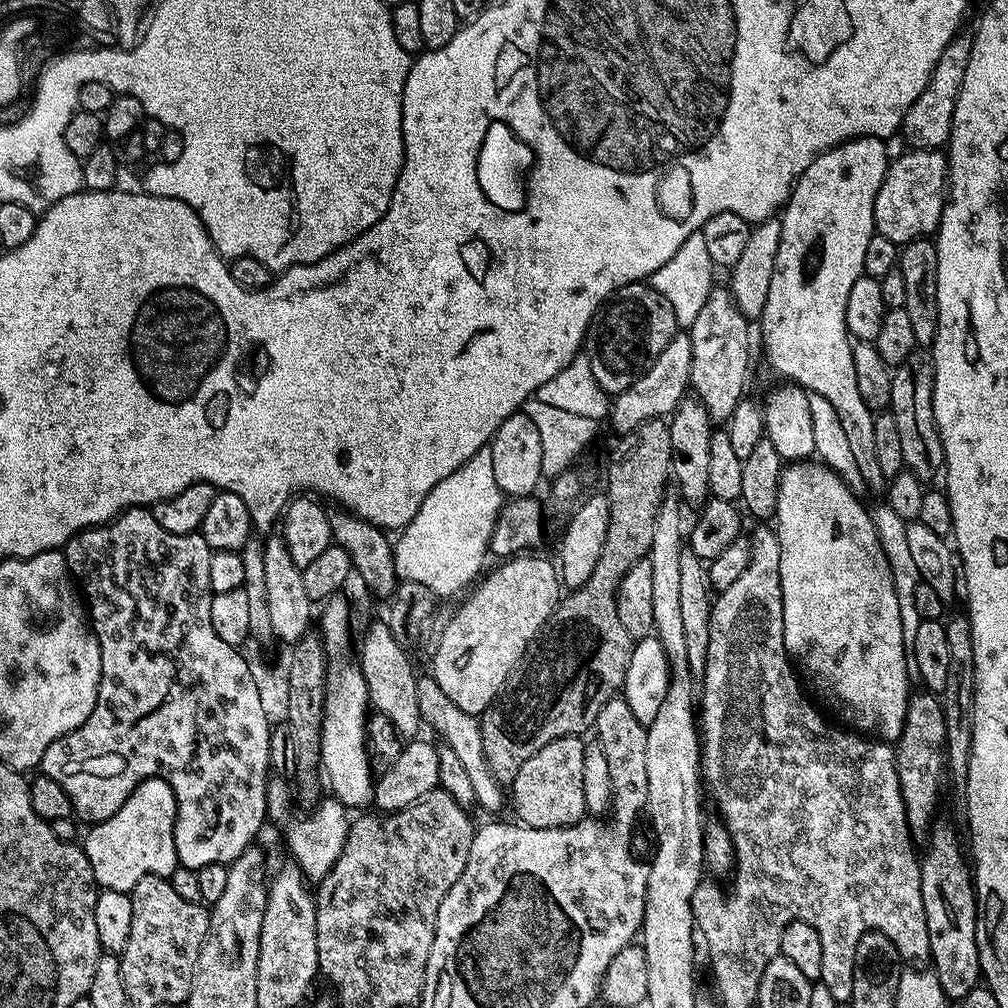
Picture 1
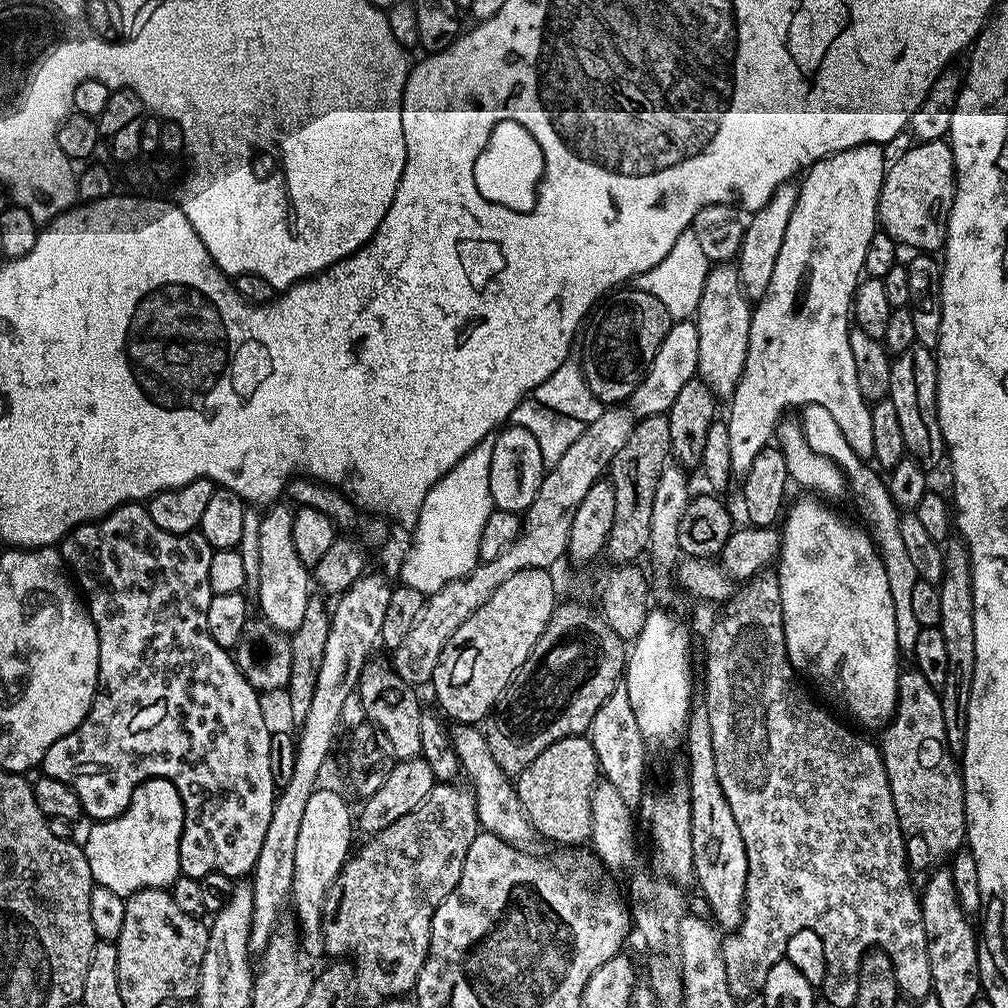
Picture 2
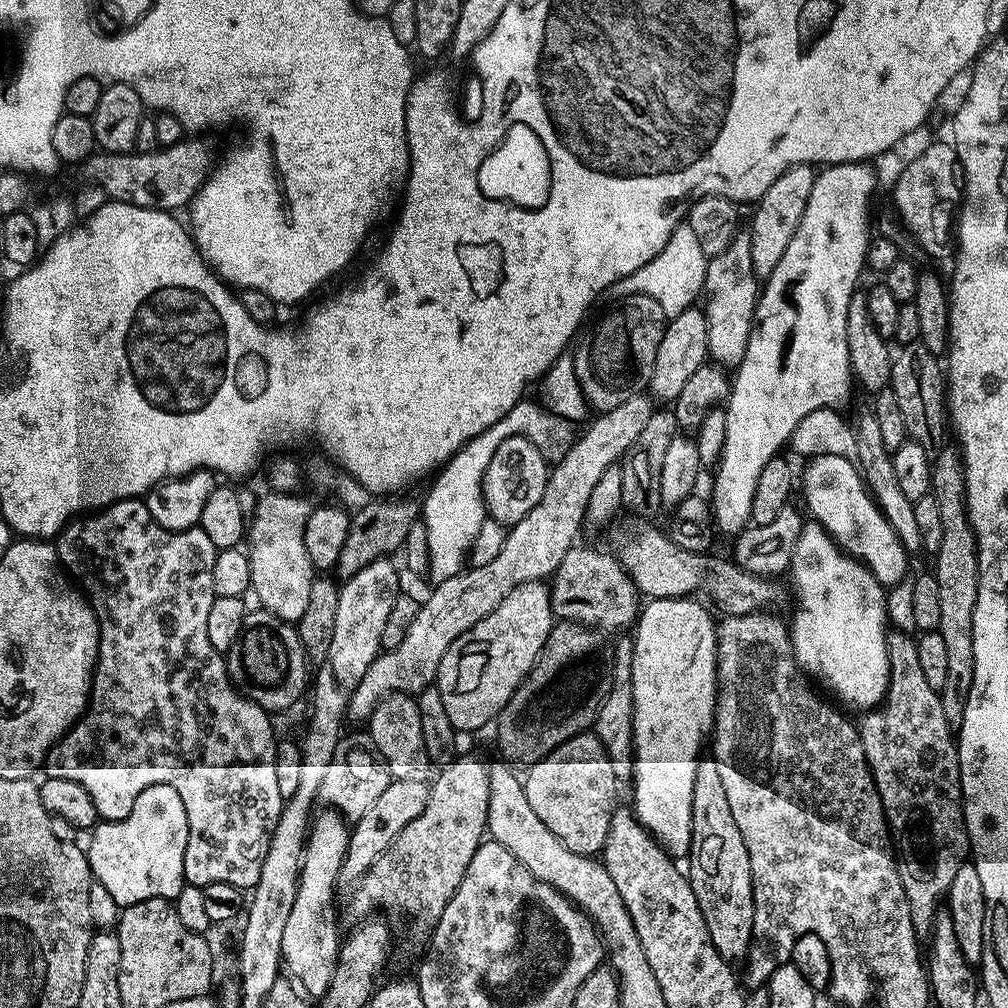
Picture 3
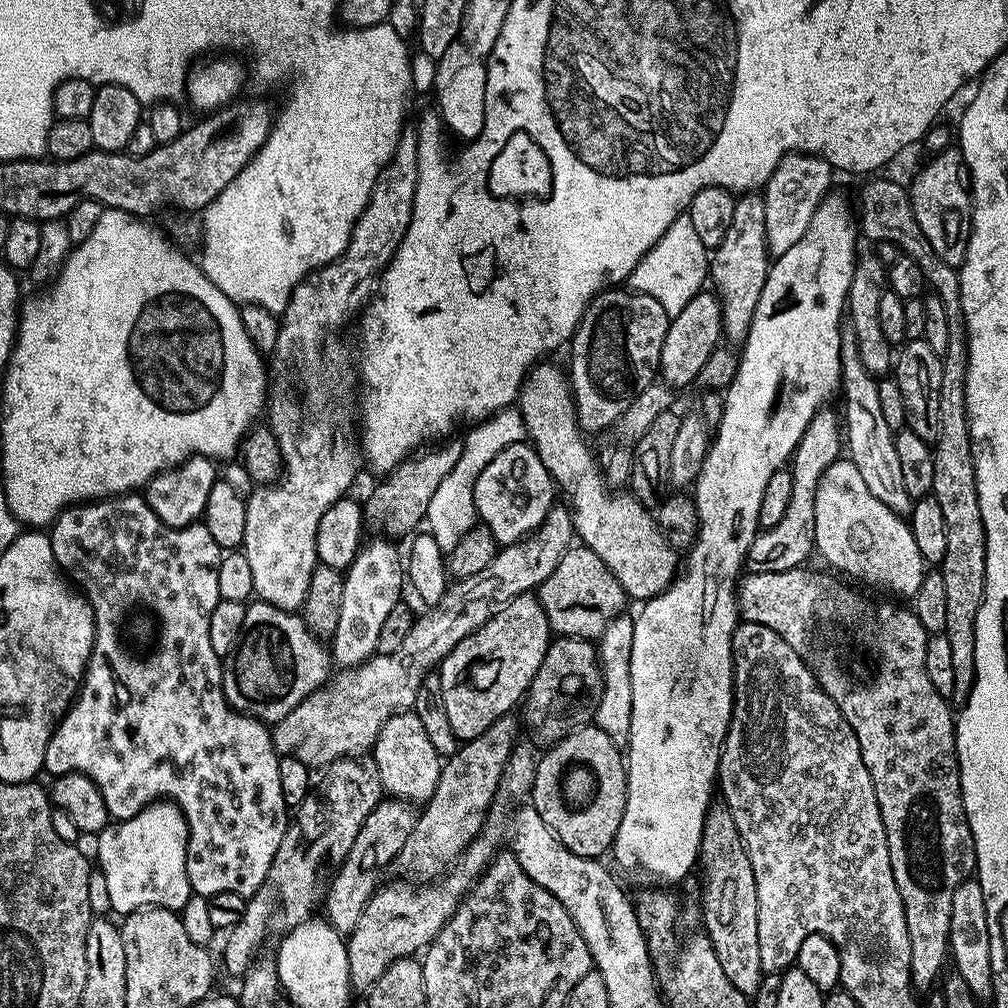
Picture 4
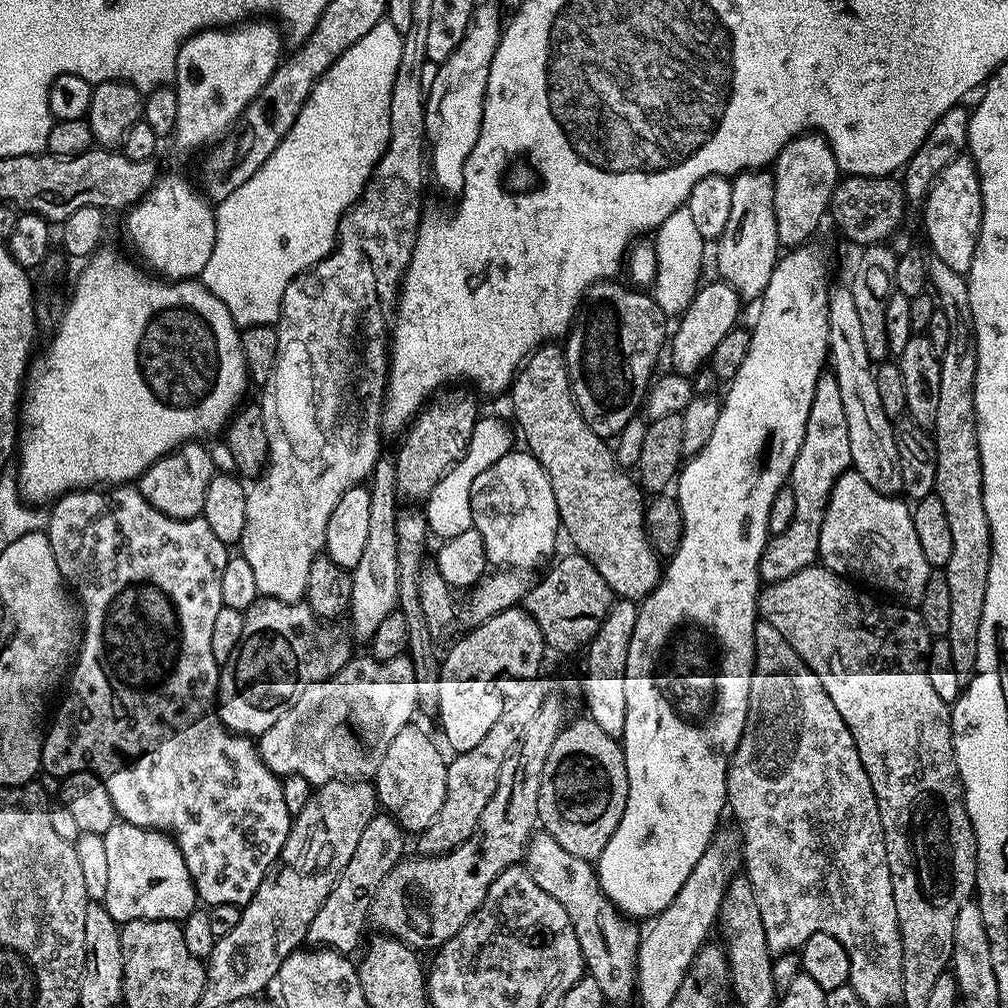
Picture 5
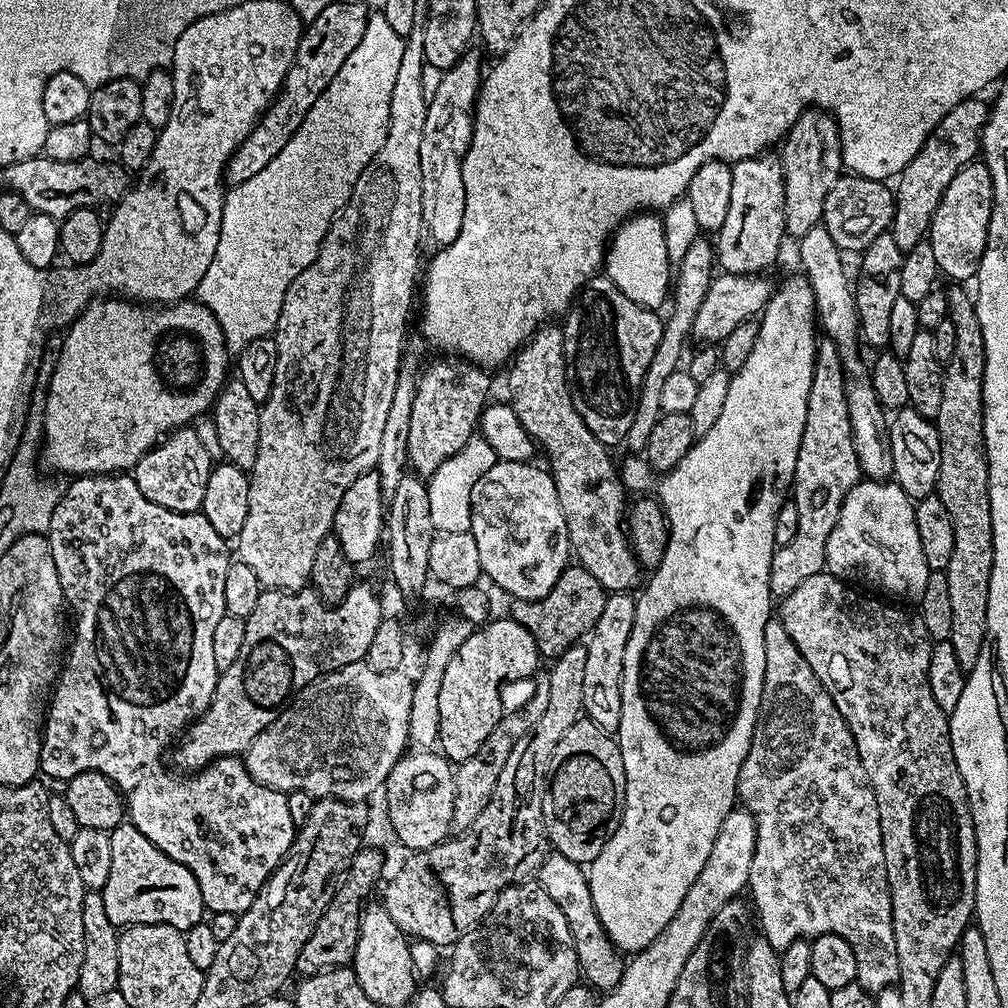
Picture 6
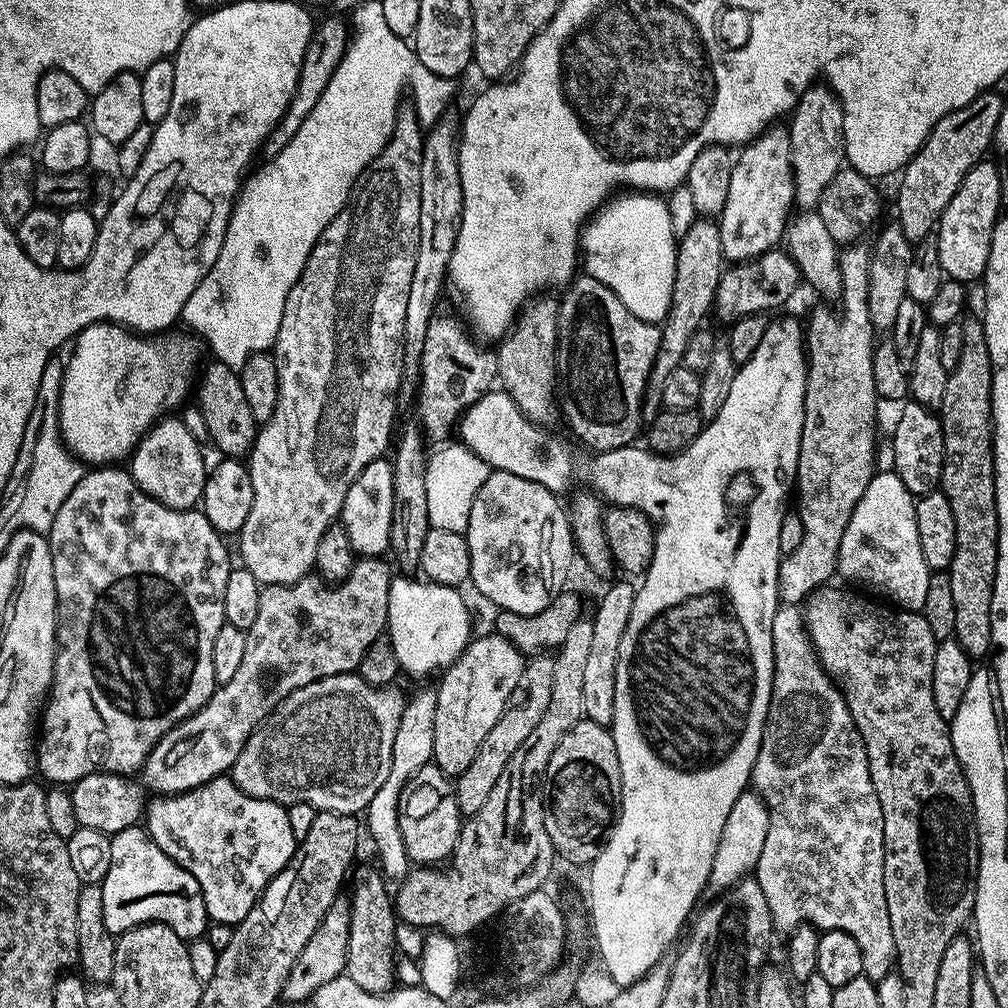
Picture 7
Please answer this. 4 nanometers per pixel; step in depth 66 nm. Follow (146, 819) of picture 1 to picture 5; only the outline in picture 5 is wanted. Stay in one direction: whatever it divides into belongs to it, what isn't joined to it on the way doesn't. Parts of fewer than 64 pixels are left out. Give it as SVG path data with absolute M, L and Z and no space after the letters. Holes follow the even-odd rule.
M117 822L110 826L110 830L106 830L103 834L106 851L107 851L107 877L109 879L106 887L106 896L102 901L105 910L110 914L110 918L114 918L117 924L123 926L129 924L132 920L174 920L183 922L188 915L198 908L198 897L196 895L196 888L192 885L190 878L190 870L186 870L186 862L182 858L182 854L178 850L176 841L172 839L171 835L165 834L154 828L139 828L133 824L125 824Z

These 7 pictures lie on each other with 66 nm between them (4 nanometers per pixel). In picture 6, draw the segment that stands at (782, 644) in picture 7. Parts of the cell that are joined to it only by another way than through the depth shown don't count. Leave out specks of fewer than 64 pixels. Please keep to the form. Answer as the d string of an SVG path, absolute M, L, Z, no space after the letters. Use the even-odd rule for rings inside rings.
M779 618L766 622L764 641L766 678L760 713L736 787L739 803L756 817L754 862L750 862L747 891L752 892L751 903L764 931L761 933L770 946L781 950L795 940L815 938L827 932L838 934L854 950L858 962L856 983L875 994L893 987L900 979L878 802L858 758L858 746L842 714L838 714L838 706L834 706L830 694L826 694L822 682L818 682Z

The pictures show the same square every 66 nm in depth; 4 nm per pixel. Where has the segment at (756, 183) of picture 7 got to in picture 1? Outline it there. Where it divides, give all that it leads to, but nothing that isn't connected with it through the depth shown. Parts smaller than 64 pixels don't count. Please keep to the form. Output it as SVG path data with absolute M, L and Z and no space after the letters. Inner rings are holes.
M713 287L706 298L706 306L698 310L698 318L694 318L692 327L687 329L686 335L692 343L692 360L688 364L688 382L691 391L712 422L727 422L732 419L736 407L745 399L744 383L748 380L748 324L749 317L741 314L734 302L731 291L727 287Z

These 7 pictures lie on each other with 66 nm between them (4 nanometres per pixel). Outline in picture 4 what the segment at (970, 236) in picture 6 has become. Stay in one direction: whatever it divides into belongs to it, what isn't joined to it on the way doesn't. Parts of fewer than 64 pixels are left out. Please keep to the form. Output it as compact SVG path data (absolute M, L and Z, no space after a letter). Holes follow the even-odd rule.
M949 146L937 152L932 161L913 178L910 183L912 209L922 234L926 234L930 246L938 253L938 258L951 268L959 269L966 258L966 246L972 229L972 198L968 169L964 166L964 156L959 147Z

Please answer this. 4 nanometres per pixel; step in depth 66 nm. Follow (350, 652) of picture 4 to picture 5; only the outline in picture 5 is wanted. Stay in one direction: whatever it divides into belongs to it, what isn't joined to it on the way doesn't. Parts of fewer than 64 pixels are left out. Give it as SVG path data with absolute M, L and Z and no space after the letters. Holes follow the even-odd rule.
M382 454L376 460L368 482L371 494L369 533L366 536L365 549L361 561L352 569L351 604L348 611L350 634L355 640L371 641L378 625L387 614L394 612L398 605L398 552L395 530L396 516L400 503L397 493L397 470L395 459Z

